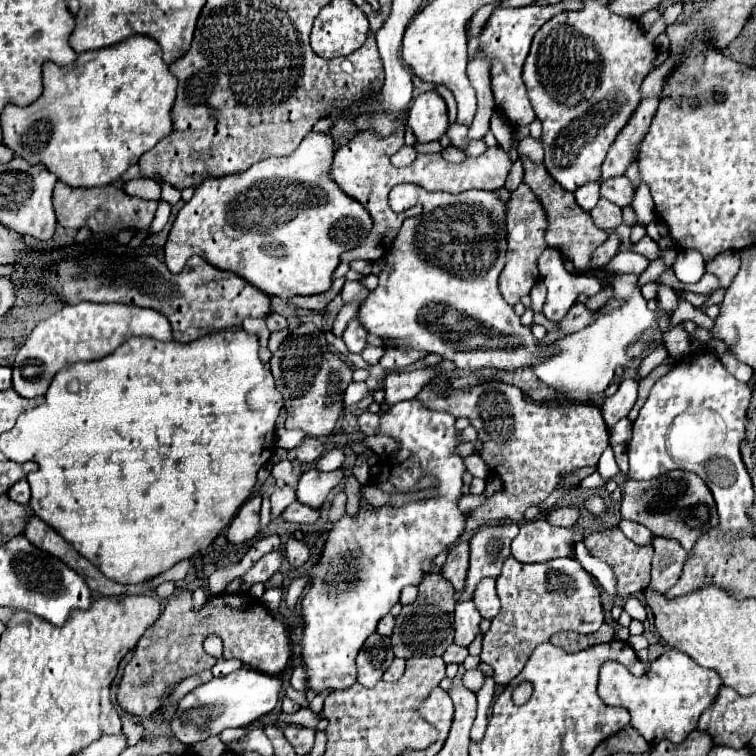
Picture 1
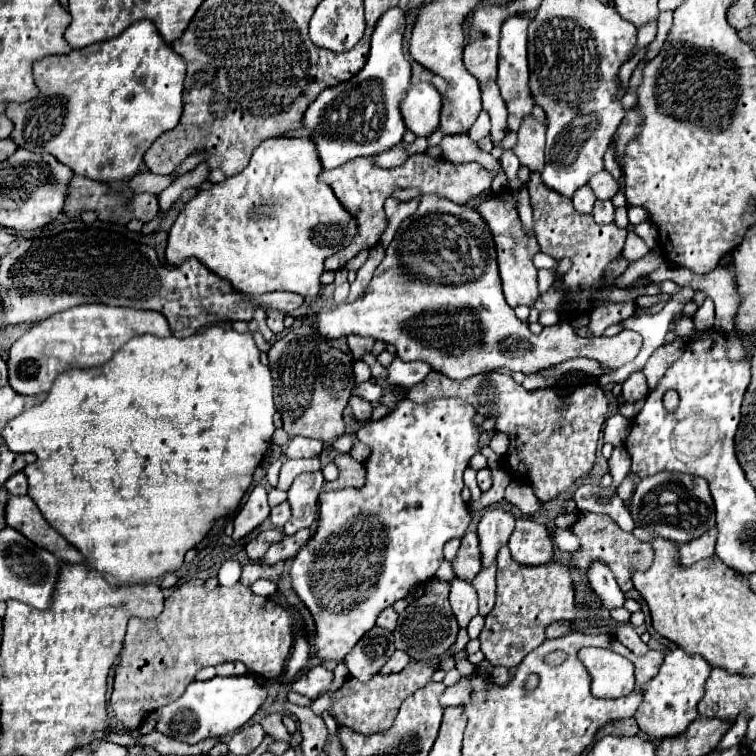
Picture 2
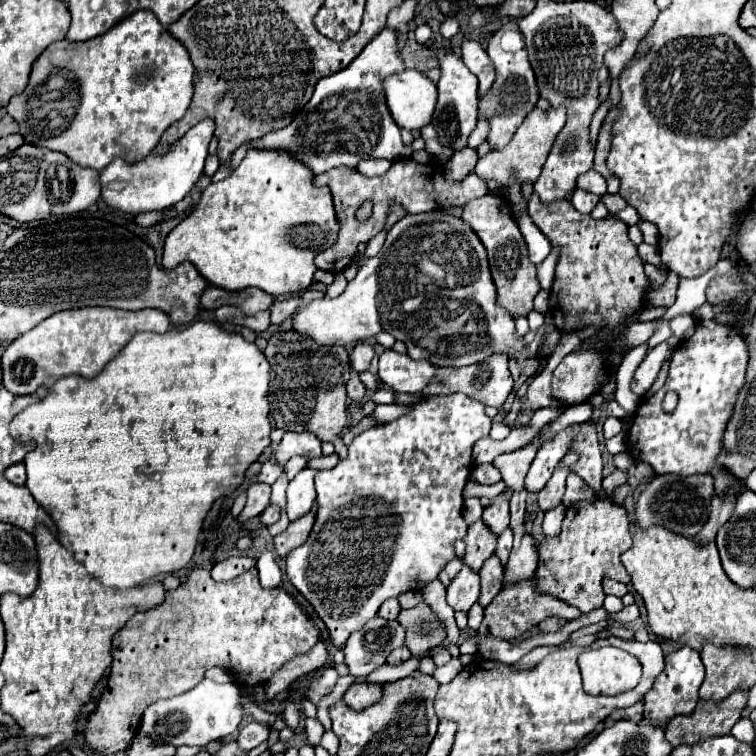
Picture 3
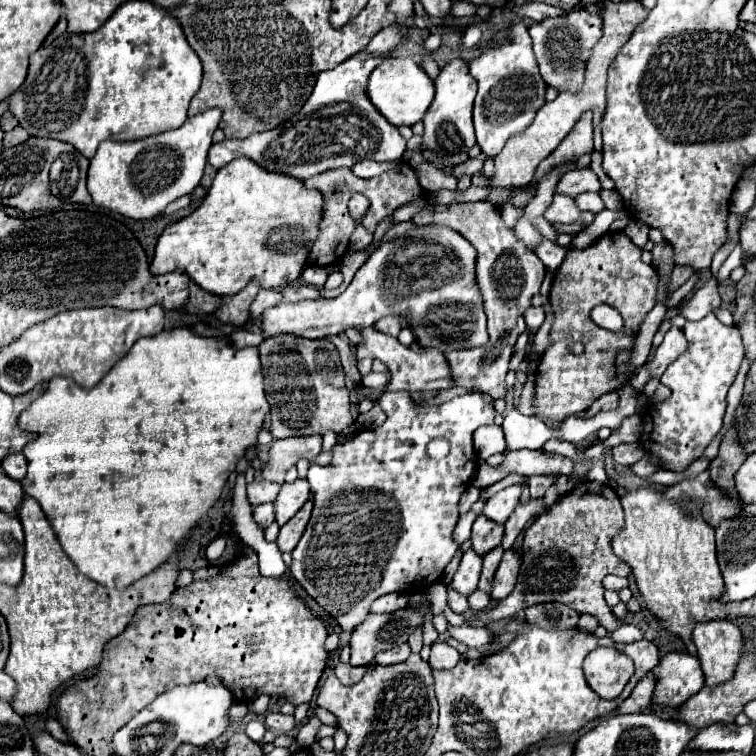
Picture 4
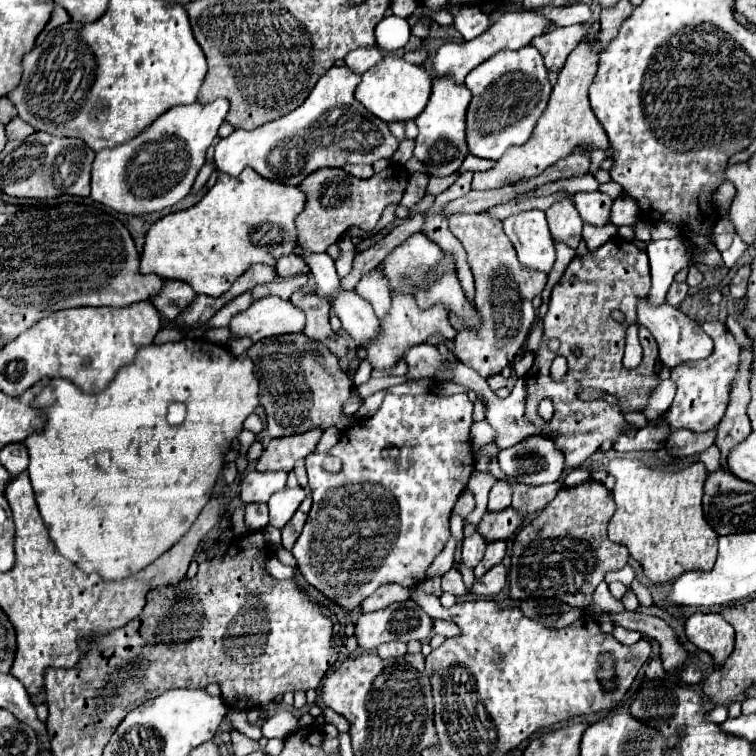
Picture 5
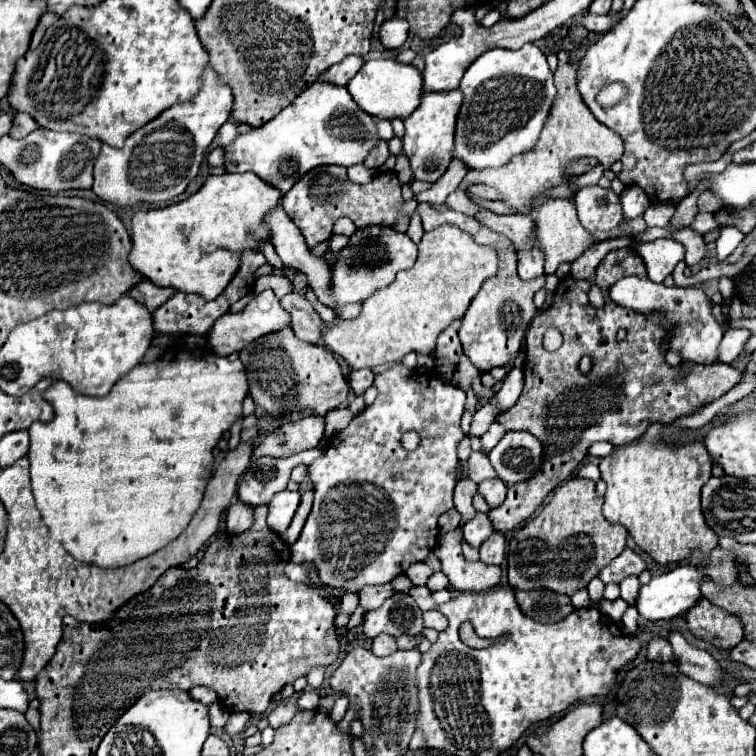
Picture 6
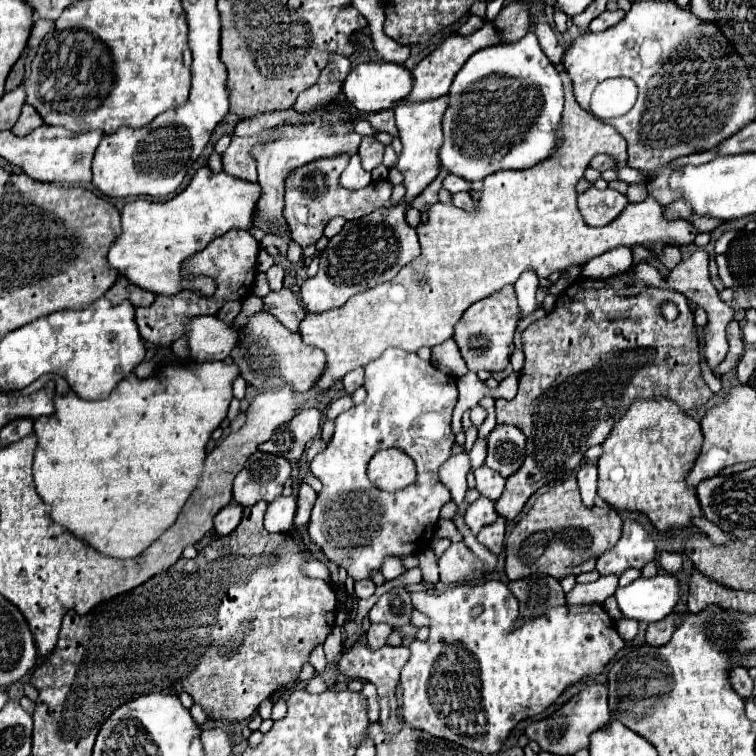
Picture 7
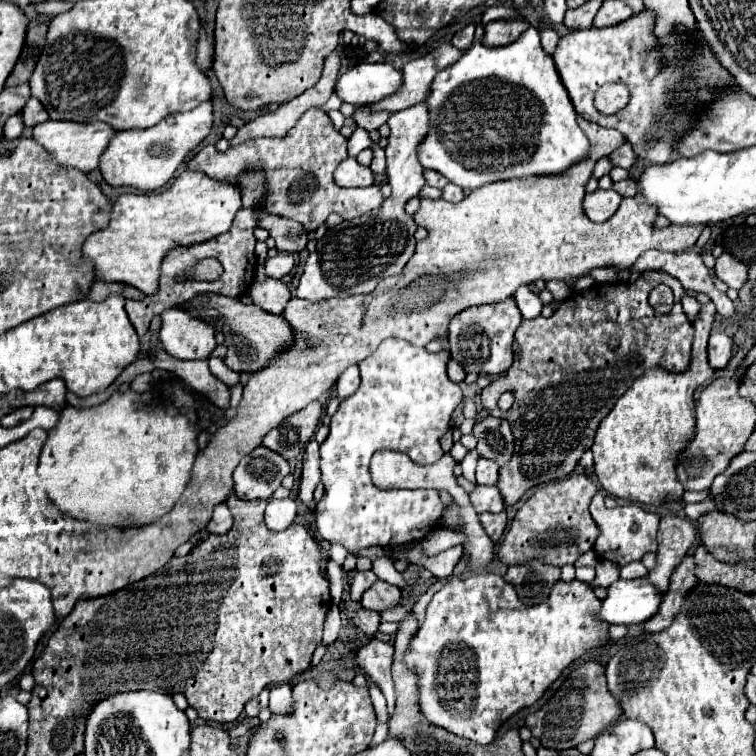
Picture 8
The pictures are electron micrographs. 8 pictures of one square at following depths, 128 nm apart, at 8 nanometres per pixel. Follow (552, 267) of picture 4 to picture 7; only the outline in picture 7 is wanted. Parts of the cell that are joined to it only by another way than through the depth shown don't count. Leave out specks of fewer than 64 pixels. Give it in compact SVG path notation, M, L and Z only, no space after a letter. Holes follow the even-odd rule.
M630 184L628 190L626 190L626 198L636 204L636 202L642 202L648 198L648 190L646 190L646 184Z

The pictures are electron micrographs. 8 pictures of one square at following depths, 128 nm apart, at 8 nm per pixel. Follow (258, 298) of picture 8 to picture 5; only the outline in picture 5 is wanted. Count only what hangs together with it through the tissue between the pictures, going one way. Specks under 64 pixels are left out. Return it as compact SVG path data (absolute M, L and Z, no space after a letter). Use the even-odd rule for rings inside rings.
M296 290L290 298L290 302L294 306L298 306L300 310L304 310L306 314L306 330L304 334L310 336L312 340L318 340L318 342L324 342L338 358L344 358L350 350L350 344L338 336L332 328L330 328L330 322L328 322L328 314L330 314L330 296L328 298L322 298L314 292L302 292L302 290Z

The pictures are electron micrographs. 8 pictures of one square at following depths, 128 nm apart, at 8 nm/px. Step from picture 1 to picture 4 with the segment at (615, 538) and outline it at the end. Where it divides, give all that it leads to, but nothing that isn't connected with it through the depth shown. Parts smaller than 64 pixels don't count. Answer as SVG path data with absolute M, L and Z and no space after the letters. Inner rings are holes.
M600 482L580 484L570 494L560 498L552 508L548 508L526 530L522 546L524 562L514 592L494 610L482 612L482 616L472 616L470 620L464 620L464 624L486 626L490 620L512 618L538 602L562 602L576 612L596 616L608 632L614 632L620 622L618 618L614 618L610 606L604 602L602 580L606 574L628 576L631 572L630 566L612 552L612 538L614 532L622 528L622 520L624 512L620 506L620 498L610 486Z

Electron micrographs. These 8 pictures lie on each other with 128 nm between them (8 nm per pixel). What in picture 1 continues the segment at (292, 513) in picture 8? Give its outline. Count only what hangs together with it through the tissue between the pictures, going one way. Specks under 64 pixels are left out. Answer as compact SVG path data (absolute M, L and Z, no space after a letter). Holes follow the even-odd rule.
M310 468L300 476L298 482L298 500L302 504L308 504L312 508L320 508L328 494L346 478L346 470L338 468L334 472L320 472L316 468Z

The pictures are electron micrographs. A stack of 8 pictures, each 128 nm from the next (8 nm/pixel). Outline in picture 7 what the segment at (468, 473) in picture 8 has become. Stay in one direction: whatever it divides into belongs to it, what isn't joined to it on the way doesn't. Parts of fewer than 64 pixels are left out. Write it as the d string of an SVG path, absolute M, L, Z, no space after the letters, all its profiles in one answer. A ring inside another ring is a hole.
M478 438L476 444L474 444L474 448L472 448L472 452L468 456L472 460L472 470L476 470L478 466L482 466L484 460L486 460L486 438Z

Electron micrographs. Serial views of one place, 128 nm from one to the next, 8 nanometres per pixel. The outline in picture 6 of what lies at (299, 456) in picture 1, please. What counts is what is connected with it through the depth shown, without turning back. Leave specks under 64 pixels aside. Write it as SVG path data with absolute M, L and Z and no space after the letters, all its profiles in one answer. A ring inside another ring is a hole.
M308 416L296 424L282 424L268 436L264 436L254 448L254 456L288 458L296 452L318 446L324 436L324 418Z

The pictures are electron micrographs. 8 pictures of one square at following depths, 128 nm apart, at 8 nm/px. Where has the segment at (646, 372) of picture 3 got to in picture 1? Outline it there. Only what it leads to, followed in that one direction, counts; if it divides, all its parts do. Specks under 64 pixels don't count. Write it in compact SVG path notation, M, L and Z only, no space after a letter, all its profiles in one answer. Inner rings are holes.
M622 380L618 392L612 398L602 400L600 404L600 412L604 416L606 426L614 426L620 418L626 418L628 412L632 410L634 402L636 402L636 394L638 394L638 382L636 380Z

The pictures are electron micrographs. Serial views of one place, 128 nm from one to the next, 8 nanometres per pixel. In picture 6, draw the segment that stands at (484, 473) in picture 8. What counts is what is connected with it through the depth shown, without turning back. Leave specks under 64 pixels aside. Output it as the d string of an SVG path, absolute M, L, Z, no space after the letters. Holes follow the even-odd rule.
M484 480L478 484L480 494L486 498L486 502L490 504L490 508L496 508L504 502L506 498L506 484L502 480Z

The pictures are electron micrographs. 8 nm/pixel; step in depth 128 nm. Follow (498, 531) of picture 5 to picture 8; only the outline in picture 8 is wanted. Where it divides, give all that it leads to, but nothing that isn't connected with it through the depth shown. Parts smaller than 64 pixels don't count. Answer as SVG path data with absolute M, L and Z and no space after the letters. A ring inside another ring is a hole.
M644 272L632 284L612 282L612 284L598 284L584 290L572 292L562 306L550 316L538 316L534 320L522 320L516 330L516 340L520 342L522 356L512 364L512 368L494 380L488 388L482 390L482 406L488 406L490 414L502 414L512 426L516 450L512 460L500 468L498 490L502 492L502 500L506 506L514 506L526 490L550 480L564 480L574 472L582 452L592 448L598 424L610 414L618 396L622 396L630 384L646 372L646 368L666 368L668 372L686 372L686 364L690 364L690 348L694 342L694 326L686 318L682 310L682 284L662 272ZM658 284L666 284L674 292L674 308L670 314L658 314L648 304L648 294ZM612 336L620 338L620 346L610 350L608 342ZM504 392L514 394L514 406L508 412L498 408L498 398Z

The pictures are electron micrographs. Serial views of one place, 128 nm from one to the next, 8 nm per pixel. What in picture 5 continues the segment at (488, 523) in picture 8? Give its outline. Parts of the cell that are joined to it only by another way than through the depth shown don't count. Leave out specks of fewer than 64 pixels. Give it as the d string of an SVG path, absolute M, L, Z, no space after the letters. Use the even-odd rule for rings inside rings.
M490 542L490 544L486 546L486 554L484 554L484 558L482 558L480 564L474 568L476 578L480 578L482 574L486 574L492 566L500 564L502 558L504 558L504 554L506 554L506 542Z

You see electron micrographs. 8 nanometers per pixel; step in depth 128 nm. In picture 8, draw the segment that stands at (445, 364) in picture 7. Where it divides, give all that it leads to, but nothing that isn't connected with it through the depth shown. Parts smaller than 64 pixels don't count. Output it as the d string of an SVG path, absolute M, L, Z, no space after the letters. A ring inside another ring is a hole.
M452 358L448 360L447 374L449 378L456 380L456 382L462 382L466 376L466 372L462 368L462 366L460 366L460 364L458 364L457 362L454 362Z

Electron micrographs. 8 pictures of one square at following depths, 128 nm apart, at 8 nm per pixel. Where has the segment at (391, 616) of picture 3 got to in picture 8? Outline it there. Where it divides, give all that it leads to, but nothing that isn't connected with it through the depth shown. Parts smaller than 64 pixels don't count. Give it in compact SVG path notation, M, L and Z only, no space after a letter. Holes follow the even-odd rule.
M372 570L370 572L356 572L354 582L350 586L350 598L360 602L362 592L366 592L366 588L370 588L370 584L374 584L374 580L376 580L376 574Z

